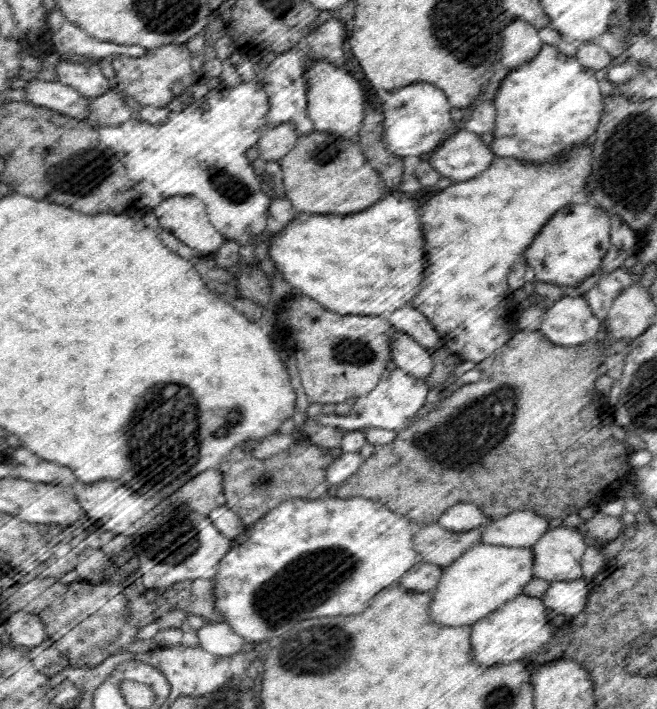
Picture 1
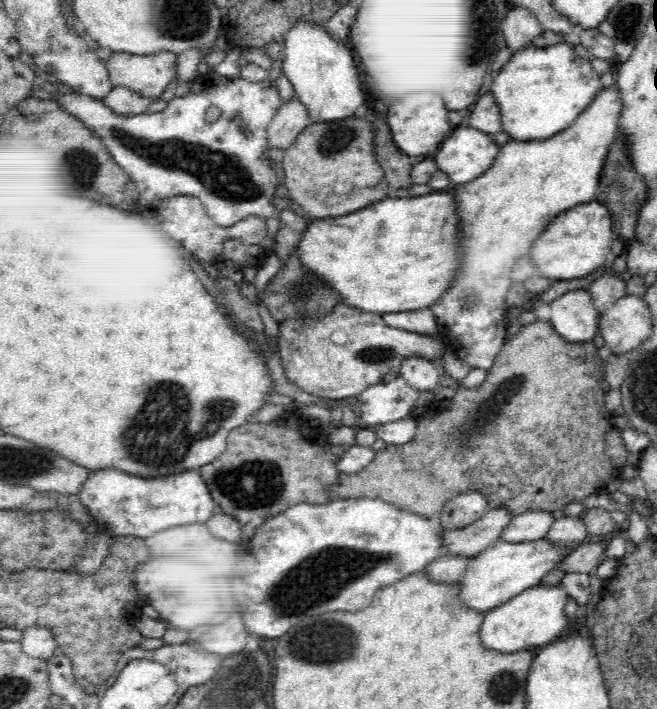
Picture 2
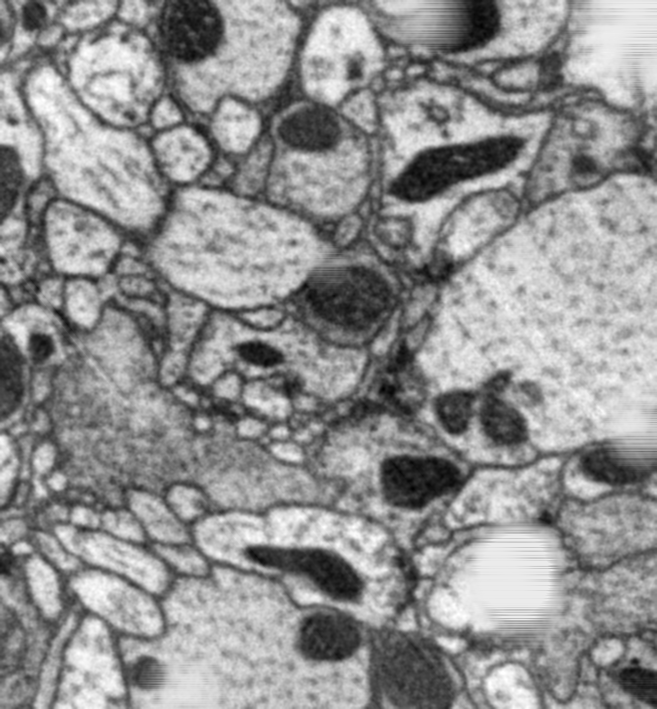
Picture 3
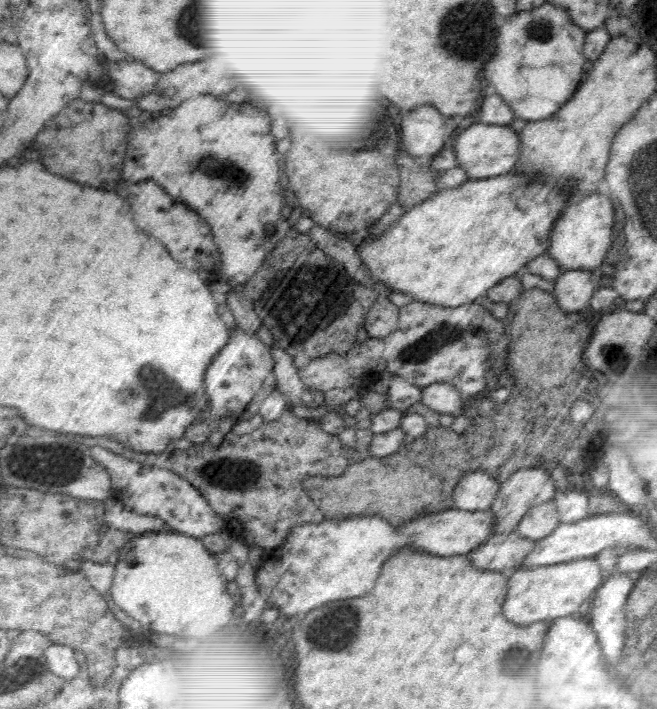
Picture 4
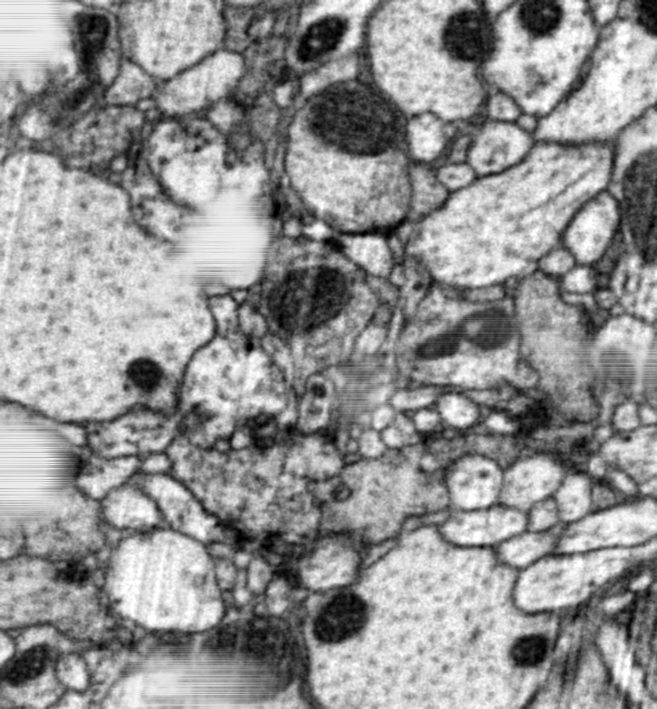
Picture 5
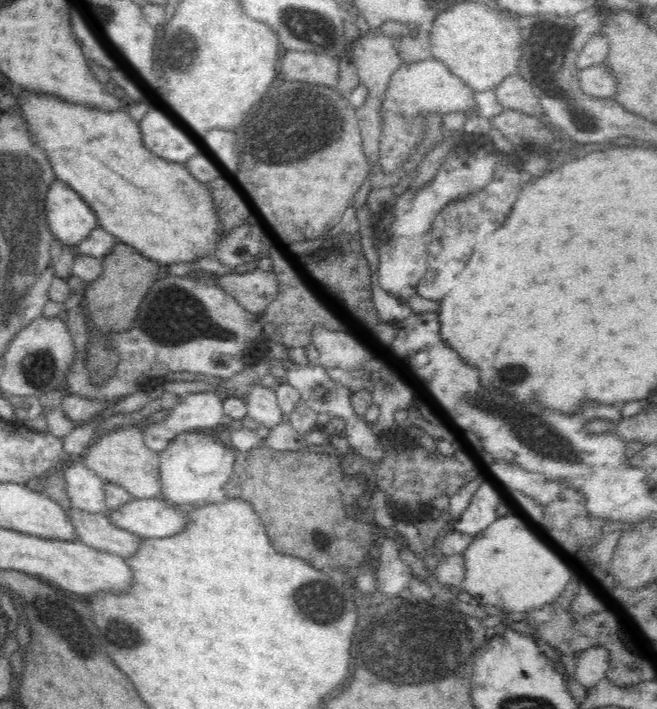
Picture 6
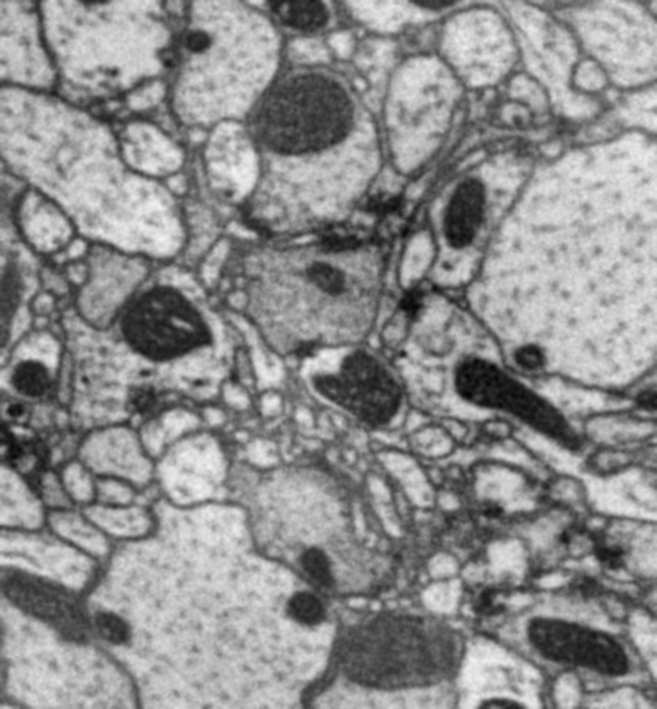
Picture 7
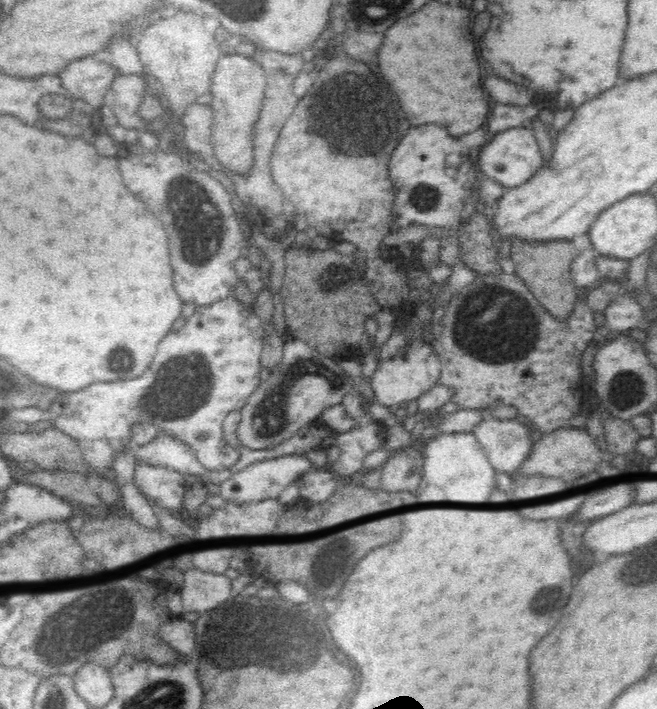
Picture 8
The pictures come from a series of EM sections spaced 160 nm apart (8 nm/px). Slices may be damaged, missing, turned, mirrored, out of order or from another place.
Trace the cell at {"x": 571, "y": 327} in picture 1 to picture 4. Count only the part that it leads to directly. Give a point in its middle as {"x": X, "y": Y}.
{"x": 573, "y": 290}

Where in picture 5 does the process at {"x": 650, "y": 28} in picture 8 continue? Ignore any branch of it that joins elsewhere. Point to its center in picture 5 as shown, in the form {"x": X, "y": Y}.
{"x": 631, "y": 68}

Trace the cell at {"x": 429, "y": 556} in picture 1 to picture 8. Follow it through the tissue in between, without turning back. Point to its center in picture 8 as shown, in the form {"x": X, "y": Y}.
{"x": 567, "y": 453}

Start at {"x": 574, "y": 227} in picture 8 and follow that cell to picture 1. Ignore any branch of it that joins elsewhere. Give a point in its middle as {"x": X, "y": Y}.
{"x": 367, "y": 264}

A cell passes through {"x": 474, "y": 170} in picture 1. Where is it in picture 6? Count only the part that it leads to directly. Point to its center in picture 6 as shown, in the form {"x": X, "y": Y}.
{"x": 166, "y": 134}

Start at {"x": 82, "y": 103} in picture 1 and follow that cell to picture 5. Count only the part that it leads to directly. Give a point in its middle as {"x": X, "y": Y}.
{"x": 192, "y": 160}

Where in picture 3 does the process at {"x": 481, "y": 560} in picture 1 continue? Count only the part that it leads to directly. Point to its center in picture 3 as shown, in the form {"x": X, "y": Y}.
{"x": 95, "y": 548}

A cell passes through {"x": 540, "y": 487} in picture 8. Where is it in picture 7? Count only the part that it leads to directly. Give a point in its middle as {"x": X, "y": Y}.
{"x": 110, "y": 491}

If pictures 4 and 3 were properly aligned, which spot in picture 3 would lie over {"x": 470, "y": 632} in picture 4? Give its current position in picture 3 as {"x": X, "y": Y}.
{"x": 186, "y": 632}

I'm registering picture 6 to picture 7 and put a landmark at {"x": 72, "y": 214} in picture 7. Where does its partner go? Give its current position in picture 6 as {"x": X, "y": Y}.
{"x": 87, "y": 201}

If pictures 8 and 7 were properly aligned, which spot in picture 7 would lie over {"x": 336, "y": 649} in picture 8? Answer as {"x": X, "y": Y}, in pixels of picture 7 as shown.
{"x": 318, "y": 659}

